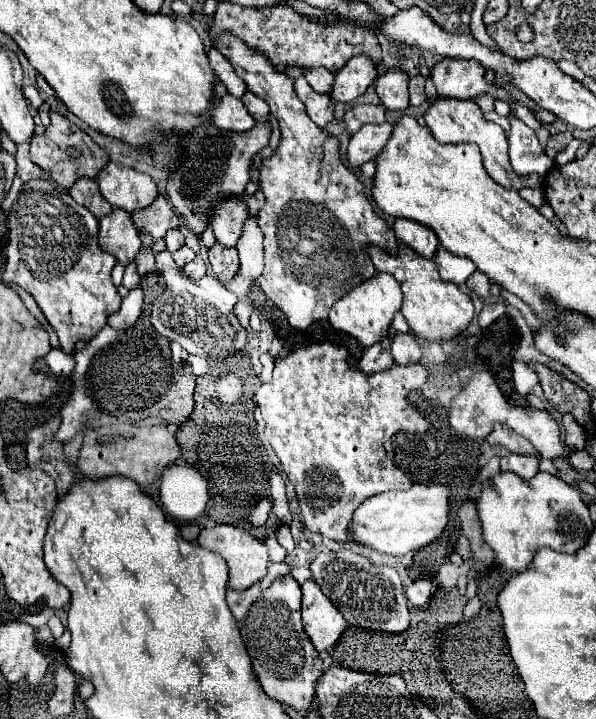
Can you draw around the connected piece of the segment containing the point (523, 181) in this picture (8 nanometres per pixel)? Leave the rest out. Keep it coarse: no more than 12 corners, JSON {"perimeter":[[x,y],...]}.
{"perimeter":[[435,99],[425,113],[439,143],[475,143],[491,179],[539,187],[515,175],[505,131],[475,101]]}

